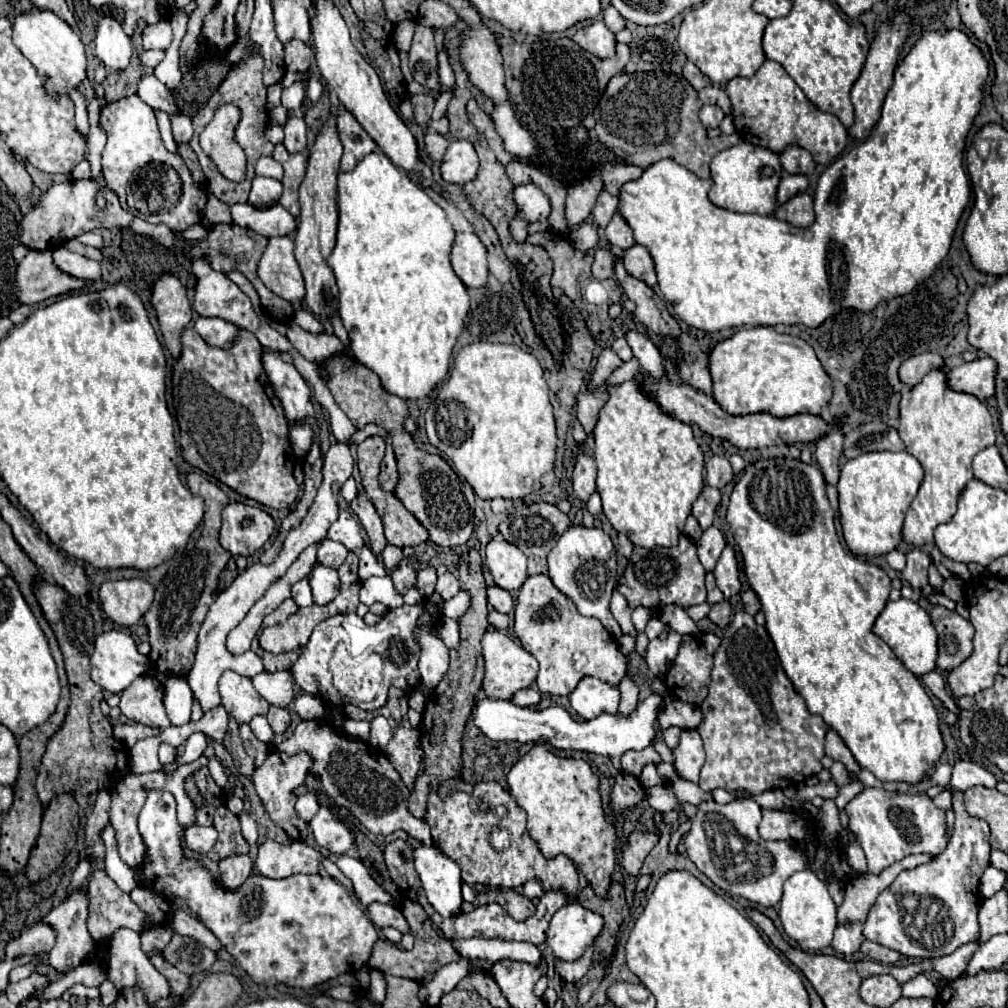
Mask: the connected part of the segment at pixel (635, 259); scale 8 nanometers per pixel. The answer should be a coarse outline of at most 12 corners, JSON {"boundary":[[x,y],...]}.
{"boundary":[[646,248],[624,250],[626,272],[656,286],[656,270]]}

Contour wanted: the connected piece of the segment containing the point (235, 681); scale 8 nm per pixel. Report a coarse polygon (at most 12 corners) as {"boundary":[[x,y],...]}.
{"boundary":[[226,670],[218,682],[222,706],[238,720],[268,714],[252,680]]}

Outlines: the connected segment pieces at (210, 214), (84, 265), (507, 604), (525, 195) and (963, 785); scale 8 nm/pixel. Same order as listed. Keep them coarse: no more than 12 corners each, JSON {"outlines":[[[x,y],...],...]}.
{"outlines":[[[208,192],[202,222],[232,222],[230,204]],[[64,246],[54,250],[60,270],[82,280],[100,280],[100,264]],[[498,586],[488,588],[494,610],[510,614],[512,594]],[[534,184],[514,186],[518,210],[528,222],[546,220],[550,200]],[[956,762],[950,788],[994,788],[996,778],[976,762]]]}

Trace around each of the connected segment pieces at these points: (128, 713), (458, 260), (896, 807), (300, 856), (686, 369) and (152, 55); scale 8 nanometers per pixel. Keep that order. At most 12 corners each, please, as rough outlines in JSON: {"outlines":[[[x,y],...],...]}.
{"outlines":[[[144,674],[120,696],[126,718],[168,728],[164,686]],[[458,232],[452,268],[468,288],[488,280],[486,246]],[[864,788],[844,808],[878,874],[948,844],[926,794]],[[304,842],[258,848],[268,878],[316,874],[320,852]],[[709,349],[693,363],[679,362],[686,384],[712,396]],[[144,50],[142,64],[156,68],[164,58],[162,50]]]}

